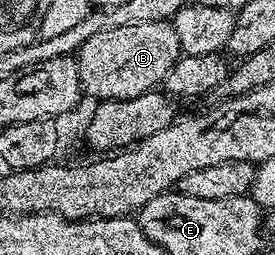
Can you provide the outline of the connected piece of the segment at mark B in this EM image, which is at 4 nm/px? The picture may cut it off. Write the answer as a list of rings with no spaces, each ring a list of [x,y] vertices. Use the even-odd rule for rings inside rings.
[[[172,22],[144,23],[143,25],[123,25],[108,27],[83,41],[83,45],[75,52],[79,77],[84,94],[93,101],[106,99],[130,99],[145,95],[158,85],[164,84],[169,70],[177,64],[183,52],[179,45],[179,37],[175,33]]]

